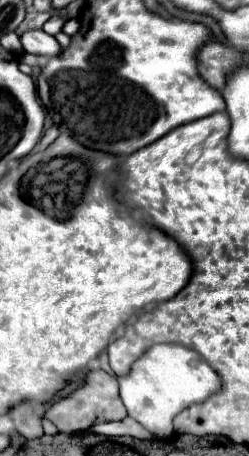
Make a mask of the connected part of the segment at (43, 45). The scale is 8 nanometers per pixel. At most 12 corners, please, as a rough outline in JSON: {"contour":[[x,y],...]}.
{"contour":[[43,30],[19,38],[29,54],[51,58],[61,52],[57,40]]}

